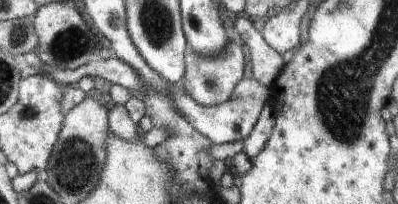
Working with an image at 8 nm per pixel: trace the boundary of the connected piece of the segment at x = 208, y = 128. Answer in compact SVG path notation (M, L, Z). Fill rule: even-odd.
M243 77L243 80L234 88L233 96L227 102L210 108L196 103L183 91L179 83L171 84L173 89L170 95L185 120L188 120L202 135L211 139L214 144L230 144L238 140L244 142L252 133L252 129L269 99L268 88L259 84L253 77L250 79Z

